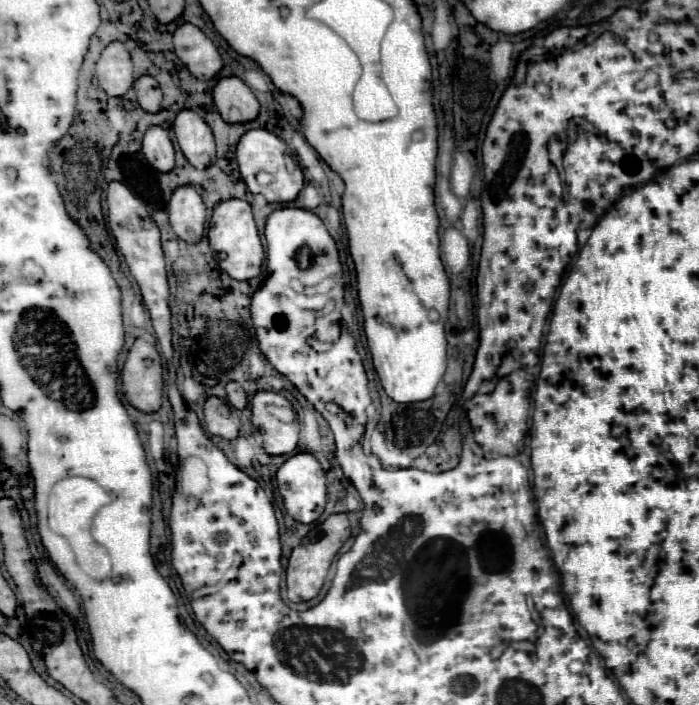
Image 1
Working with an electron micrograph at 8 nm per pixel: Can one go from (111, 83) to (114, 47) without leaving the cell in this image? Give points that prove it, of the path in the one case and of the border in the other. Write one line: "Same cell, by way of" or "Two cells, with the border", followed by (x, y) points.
Same cell, by way of (112, 65)

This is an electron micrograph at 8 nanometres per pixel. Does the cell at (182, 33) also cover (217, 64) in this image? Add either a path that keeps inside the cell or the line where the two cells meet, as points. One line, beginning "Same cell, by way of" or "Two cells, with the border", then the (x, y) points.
Same cell, by way of (203, 44)

